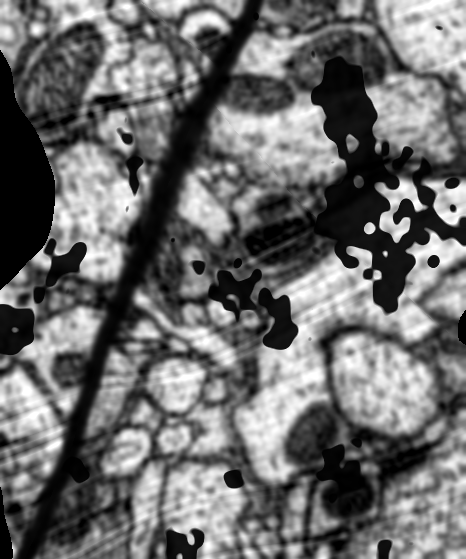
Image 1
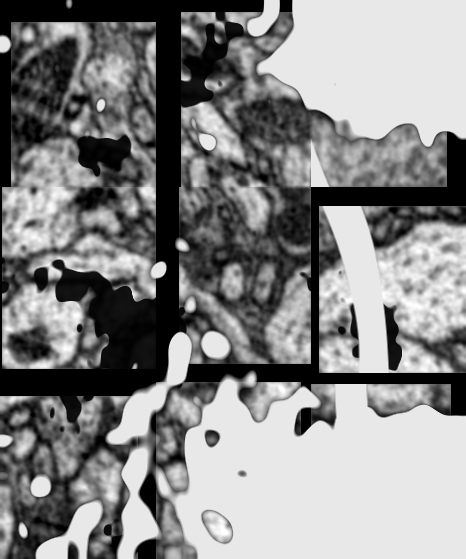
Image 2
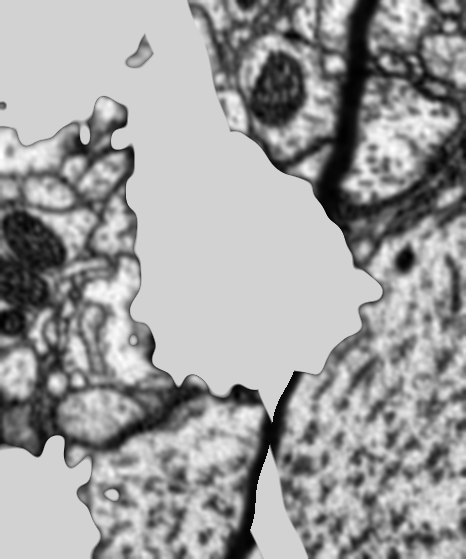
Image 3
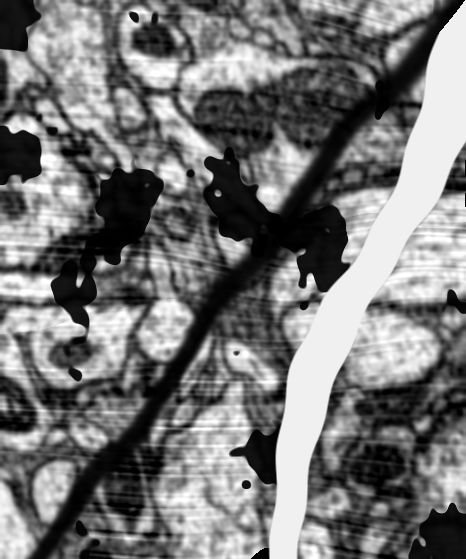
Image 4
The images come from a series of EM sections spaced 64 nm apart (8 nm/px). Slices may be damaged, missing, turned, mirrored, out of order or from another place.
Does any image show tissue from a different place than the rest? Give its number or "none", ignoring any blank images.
3

